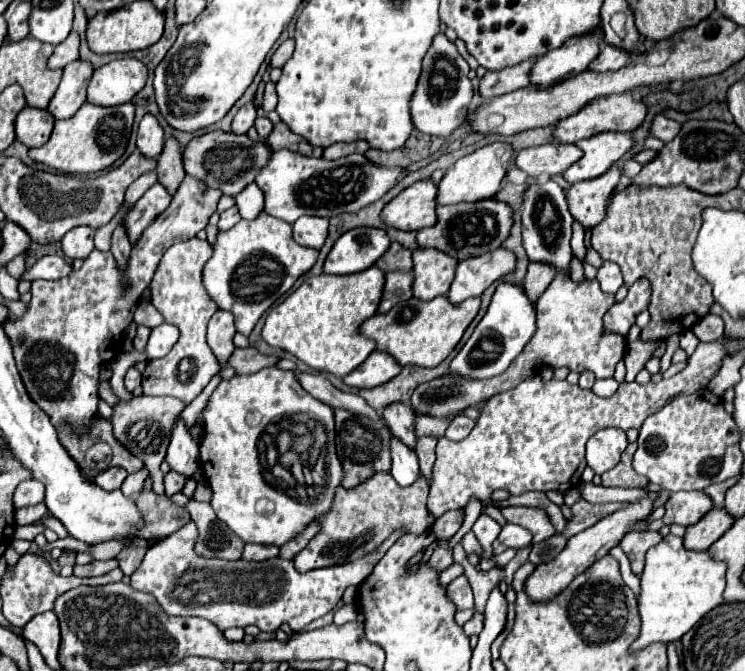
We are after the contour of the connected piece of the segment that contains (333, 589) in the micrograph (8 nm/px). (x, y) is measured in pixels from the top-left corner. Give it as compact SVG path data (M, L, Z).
M187 521L173 535L169 535L163 541L157 541L151 547L147 547L147 555L145 555L141 567L131 575L131 587L137 589L137 591L143 591L143 593L151 593L157 599L157 603L169 615L203 617L203 619L215 623L221 631L225 631L229 627L247 627L247 625L257 625L261 631L275 631L283 623L289 623L291 629L297 633L297 631L303 631L317 617L323 617L325 613L329 613L341 601L341 595L349 585L363 583L367 579L367 575L373 571L375 563L383 557L383 553L393 545L393 541L399 535L401 533L391 535L383 543L381 551L377 551L375 555L369 555L365 559L357 559L357 561L345 563L345 565L335 565L335 567L325 567L325 569L313 569L313 571L307 571L307 573L299 573L295 569L293 561L285 561L281 557L273 557L273 559L259 561L259 563L199 557L193 549L193 543L195 543L193 521Z

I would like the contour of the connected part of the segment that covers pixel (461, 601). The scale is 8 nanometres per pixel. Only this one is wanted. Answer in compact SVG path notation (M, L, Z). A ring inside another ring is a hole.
M465 575L457 577L447 587L447 597L455 603L457 609L473 609L473 593Z

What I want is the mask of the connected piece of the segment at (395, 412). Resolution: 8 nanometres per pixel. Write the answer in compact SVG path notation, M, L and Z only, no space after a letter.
M391 403L381 411L381 415L383 415L383 421L387 423L387 427L391 429L391 433L397 435L397 439L415 447L415 433L413 433L415 415L413 415L413 409L409 407L409 403Z

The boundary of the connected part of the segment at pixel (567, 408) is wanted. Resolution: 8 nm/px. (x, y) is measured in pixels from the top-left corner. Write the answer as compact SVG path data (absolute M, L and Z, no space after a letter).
M719 341L699 343L695 353L687 361L687 367L683 371L679 371L677 375L673 375L669 379L661 379L659 383L651 381L647 385L639 385L635 381L633 383L623 381L619 385L619 389L607 399L595 395L591 389L581 389L579 385L569 385L567 381L543 383L539 375L525 379L525 383L519 383L511 391L503 391L499 395L493 395L485 403L483 413L477 419L473 431L463 441L451 441L447 437L441 437L437 441L437 459L433 465L431 485L429 485L429 489L433 489L433 491L429 493L427 507L431 511L435 511L435 517L439 517L445 511L465 507L471 495L481 499L481 503L487 503L495 489L507 489L511 495L521 495L525 491L549 491L549 489L563 493L563 491L579 485L581 473L587 467L585 443L591 435L595 435L597 431L601 431L605 427L619 427L623 431L627 431L631 427L639 429L643 425L643 421L649 415L657 413L669 399L673 399L681 393L691 395L693 391L707 387L709 381L713 379L713 375L719 371L721 359L725 357L725 353L727 351L723 349L723 345Z

